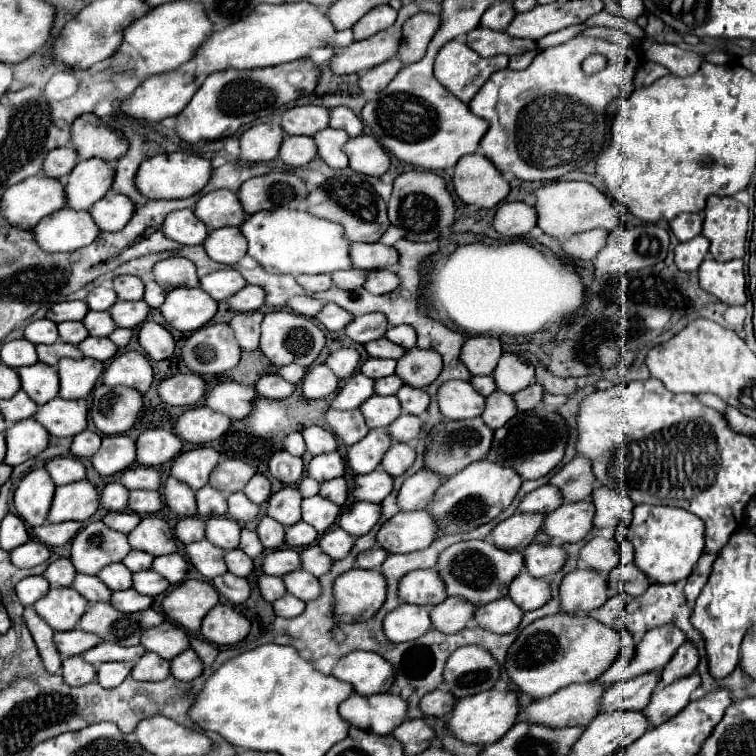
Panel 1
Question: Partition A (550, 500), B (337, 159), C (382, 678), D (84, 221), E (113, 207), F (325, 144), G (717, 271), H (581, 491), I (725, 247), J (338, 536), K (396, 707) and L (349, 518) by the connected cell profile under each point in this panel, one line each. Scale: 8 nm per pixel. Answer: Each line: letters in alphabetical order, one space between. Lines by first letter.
A
B F
C
D
E
G
H
I
J
K
L

